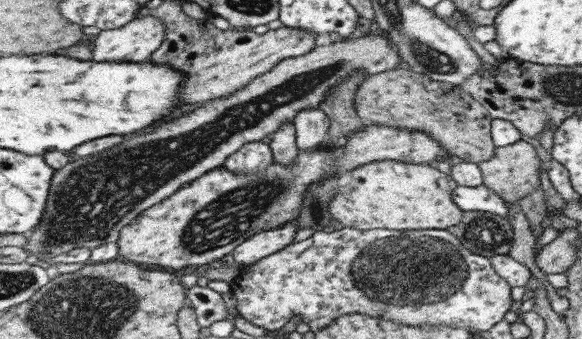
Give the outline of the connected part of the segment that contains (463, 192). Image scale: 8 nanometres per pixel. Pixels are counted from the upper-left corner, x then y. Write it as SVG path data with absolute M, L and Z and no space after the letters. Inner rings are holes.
M480 184L475 187L456 186L453 191L454 203L464 211L489 212L506 217L506 204L494 191Z

